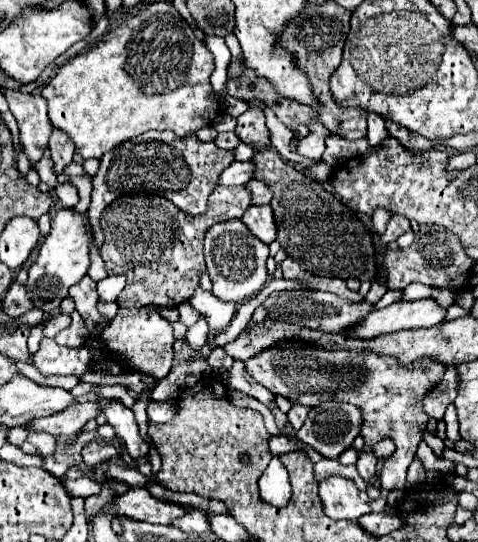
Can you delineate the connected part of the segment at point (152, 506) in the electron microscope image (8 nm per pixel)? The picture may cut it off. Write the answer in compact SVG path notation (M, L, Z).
M131 489L121 497L115 497L111 503L115 515L127 515L139 521L171 525L183 515L191 513L189 505L179 505L173 501L163 501L153 497L147 489Z

